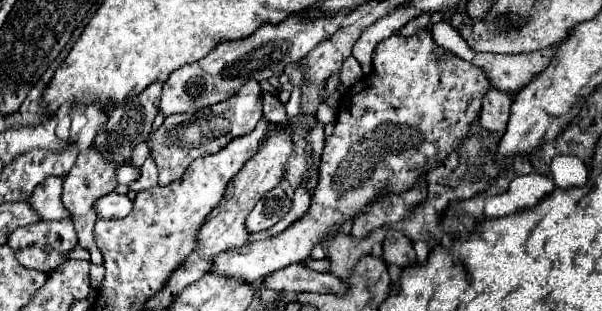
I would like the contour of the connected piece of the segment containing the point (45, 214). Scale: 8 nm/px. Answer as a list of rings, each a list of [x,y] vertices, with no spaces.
[[[45,178],[39,186],[35,186],[29,204],[39,214],[41,220],[61,220],[69,218],[71,214],[65,210],[61,202],[63,178]]]

